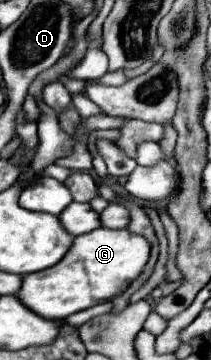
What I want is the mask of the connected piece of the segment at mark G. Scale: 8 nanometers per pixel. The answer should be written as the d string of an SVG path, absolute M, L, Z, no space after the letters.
M97 228L89 234L77 236L69 254L65 254L63 262L57 266L23 276L23 286L17 296L35 314L49 320L65 320L75 312L105 300L113 300L123 290L127 290L127 286L141 274L143 266L147 264L149 252L151 246L141 234L129 230Z

